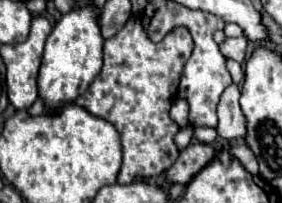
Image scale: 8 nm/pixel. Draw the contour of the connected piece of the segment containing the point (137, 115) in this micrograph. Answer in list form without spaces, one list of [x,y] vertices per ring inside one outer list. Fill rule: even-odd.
[[[134,17],[104,43],[104,67],[92,81],[88,91],[74,103],[110,121],[122,137],[124,163],[118,173],[120,185],[130,185],[136,179],[158,177],[178,157],[174,135],[180,127],[170,117],[182,69],[192,53],[192,37],[184,27],[176,27],[160,43],[150,41],[142,23]]]

